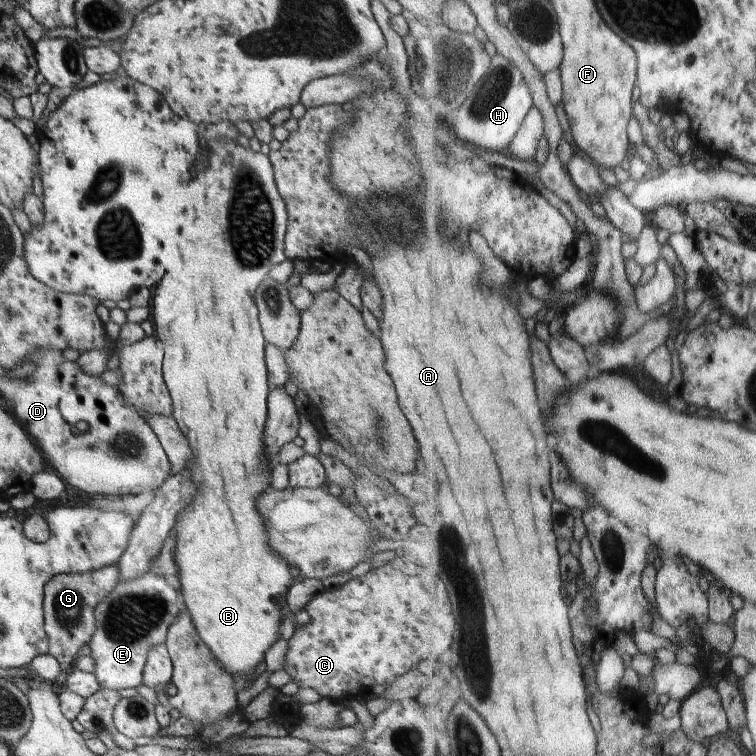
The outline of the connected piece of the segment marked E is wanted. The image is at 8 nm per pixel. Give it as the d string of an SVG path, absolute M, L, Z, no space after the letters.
M152 569L134 579L119 580L116 587L100 600L94 612L96 629L87 646L90 649L90 657L96 665L94 674L102 689L117 692L143 684L143 671L148 652L154 646L166 643L167 631L180 614L180 604L182 604L180 594L166 582L163 575L157 574Z

